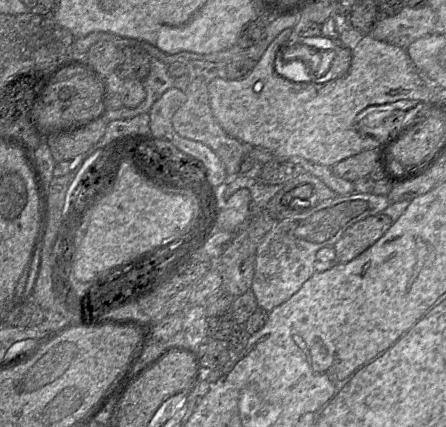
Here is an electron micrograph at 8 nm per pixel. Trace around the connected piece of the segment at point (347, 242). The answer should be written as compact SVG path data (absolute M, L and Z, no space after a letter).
M384 213L355 222L333 245L338 263L349 262L363 253L389 229L392 223L391 218Z

